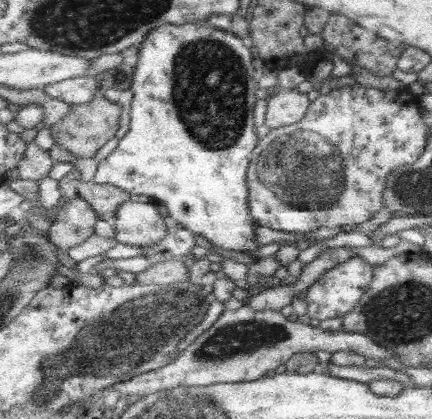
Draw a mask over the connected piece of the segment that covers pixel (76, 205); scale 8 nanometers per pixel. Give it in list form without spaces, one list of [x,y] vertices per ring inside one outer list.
[[[81,196],[74,197],[59,206],[56,220],[49,230],[50,241],[63,251],[82,245],[95,234],[95,225],[99,223],[99,219],[99,214],[85,198],[81,198]]]

